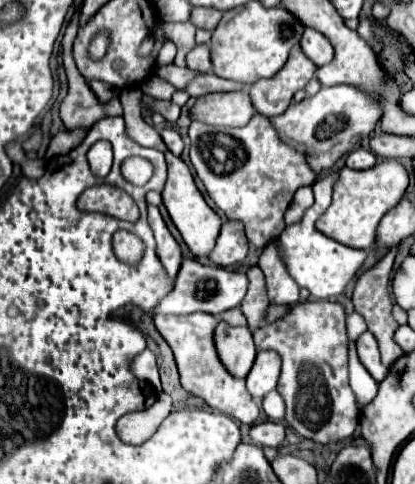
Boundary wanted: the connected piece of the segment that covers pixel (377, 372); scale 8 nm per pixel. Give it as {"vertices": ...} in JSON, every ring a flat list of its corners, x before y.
{"vertices":[[365,331,359,341,357,341,357,353,361,363,365,365,365,369,371,373,371,377,377,382,382,382,389,369,385,369,385,365,381,363,381,353,379,353,379,343,373,337,371,331]]}

